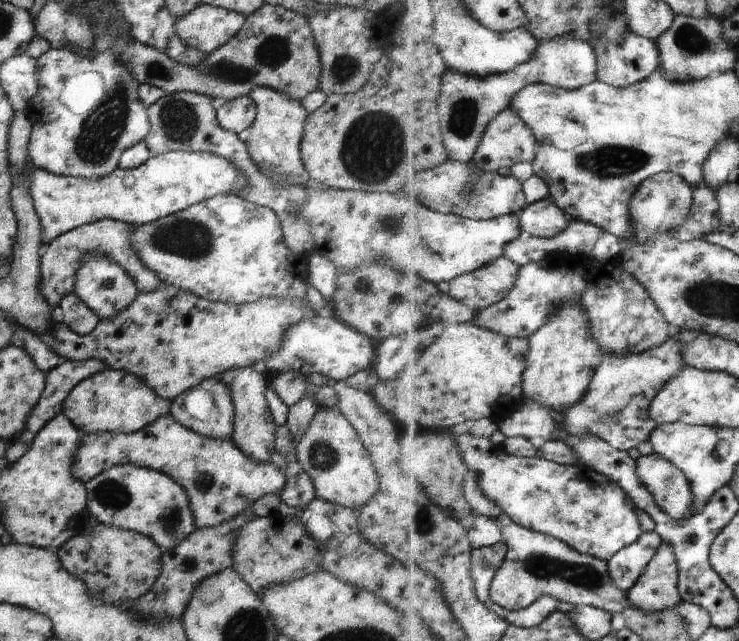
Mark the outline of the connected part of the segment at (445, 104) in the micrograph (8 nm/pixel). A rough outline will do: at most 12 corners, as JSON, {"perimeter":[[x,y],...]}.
{"perimeter":[[566,34],[488,78],[448,69],[439,96],[452,159],[471,164],[490,122],[528,86],[599,80],[595,47]]}

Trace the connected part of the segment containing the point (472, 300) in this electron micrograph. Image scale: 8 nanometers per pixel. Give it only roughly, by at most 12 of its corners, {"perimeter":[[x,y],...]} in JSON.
{"perimeter":[[504,256],[446,290],[477,312],[502,302],[521,266]]}

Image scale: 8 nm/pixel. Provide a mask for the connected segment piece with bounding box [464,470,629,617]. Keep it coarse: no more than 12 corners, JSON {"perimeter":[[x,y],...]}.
{"perimeter":[[478,472],[464,494],[498,522],[507,559],[491,599],[523,610],[550,595],[627,610],[609,561],[514,522]]}

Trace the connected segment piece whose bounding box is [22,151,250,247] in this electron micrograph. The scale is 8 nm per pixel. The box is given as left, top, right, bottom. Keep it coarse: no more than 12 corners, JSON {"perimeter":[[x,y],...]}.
{"perimeter":[[170,151],[98,180],[26,162],[41,242],[82,225],[142,226],[248,178]]}

